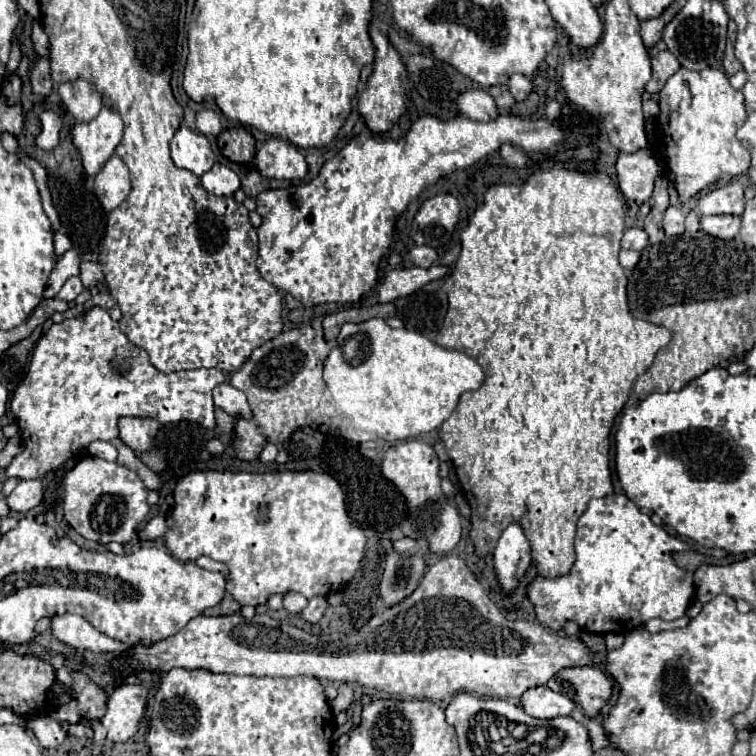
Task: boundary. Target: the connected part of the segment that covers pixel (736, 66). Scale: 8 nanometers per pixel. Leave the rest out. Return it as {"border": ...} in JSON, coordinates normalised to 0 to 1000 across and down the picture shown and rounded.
{"border":[[[966,29],[966,34],[963,34],[963,50],[960,50],[960,69],[958,69],[958,79],[955,79],[958,93],[960,93],[963,101],[968,101],[971,95],[981,93],[981,85],[971,74],[971,48],[974,48],[974,32]]]}

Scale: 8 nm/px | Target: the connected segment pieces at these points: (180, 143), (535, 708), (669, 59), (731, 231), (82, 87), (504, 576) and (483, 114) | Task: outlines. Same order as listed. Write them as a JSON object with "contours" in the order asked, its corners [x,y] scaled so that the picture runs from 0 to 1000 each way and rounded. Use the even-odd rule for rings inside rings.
{"contours":[[[[238,167],[225,188],[228,212],[235,222],[246,222],[259,233],[267,233],[283,220],[283,201],[278,185],[270,177],[254,175],[249,167]]],[[[706,907],[698,910],[690,923],[688,934],[693,942],[704,950],[738,950],[738,947],[751,947],[762,934],[754,923],[728,913],[725,907]]],[[[884,66],[868,69],[868,74],[862,74],[860,85],[862,85],[862,103],[854,111],[854,122],[868,124],[868,122],[873,122],[876,111],[899,90],[899,85],[897,85],[894,74]]],[[[929,286],[926,288],[929,304],[944,315],[955,315],[955,317],[968,317],[976,312],[979,304],[979,286]]],[[[101,103],[95,108],[79,111],[77,124],[79,124],[85,143],[103,161],[116,161],[116,159],[127,156],[135,143],[135,130],[130,127],[127,116],[111,103]]],[[[680,690],[664,704],[653,728],[653,757],[667,786],[677,786],[685,778],[701,746],[701,720],[688,693]]],[[[619,119],[606,127],[606,146],[627,161],[648,161],[661,153],[653,130],[643,119]]]]}

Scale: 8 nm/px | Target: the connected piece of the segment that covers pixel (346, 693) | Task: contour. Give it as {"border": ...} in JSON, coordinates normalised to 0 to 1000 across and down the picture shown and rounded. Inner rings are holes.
{"border":[[[450,905],[450,907],[447,907],[447,923],[444,923],[437,934],[439,934],[442,942],[447,942],[447,939],[460,939],[463,931],[466,931],[466,926],[468,926],[466,910],[463,910],[460,905]]]}

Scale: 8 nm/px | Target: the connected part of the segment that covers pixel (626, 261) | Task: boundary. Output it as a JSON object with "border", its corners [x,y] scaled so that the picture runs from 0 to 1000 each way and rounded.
{"border":[[[823,331],[820,333],[820,339],[817,339],[817,344],[820,344],[820,349],[825,352],[825,354],[839,354],[839,349],[844,349],[844,333],[839,333],[839,331]]]}

